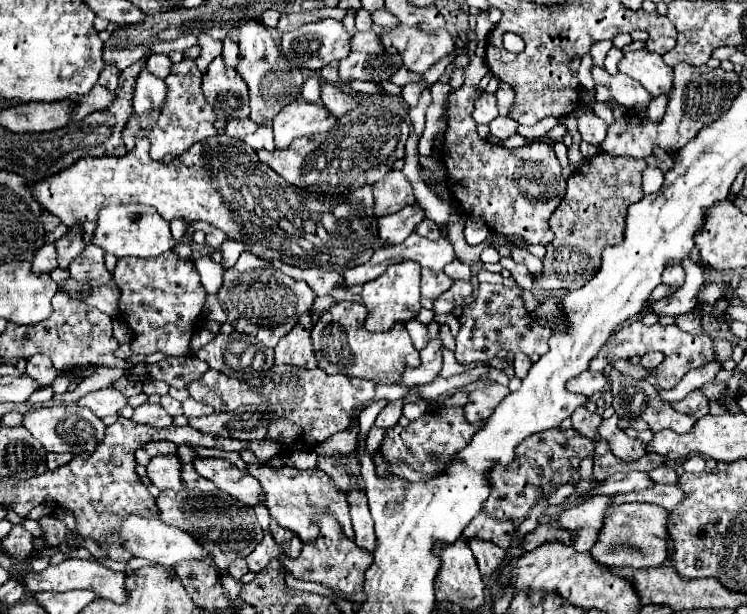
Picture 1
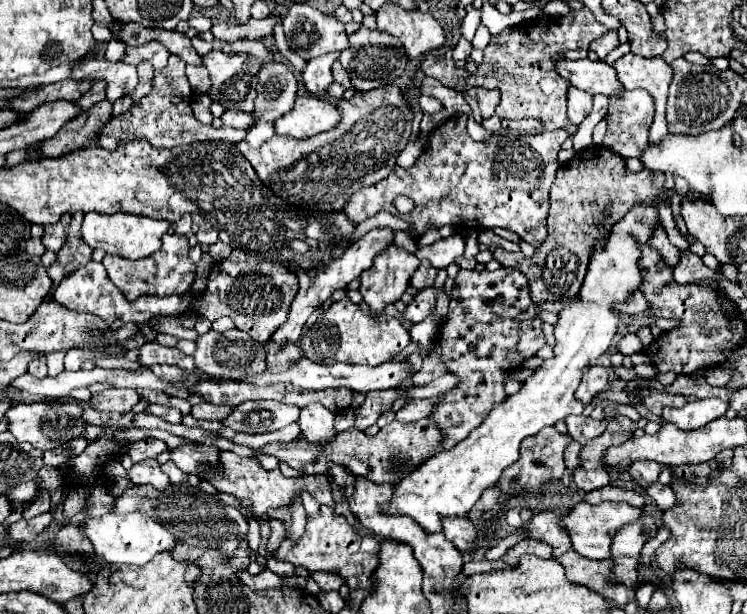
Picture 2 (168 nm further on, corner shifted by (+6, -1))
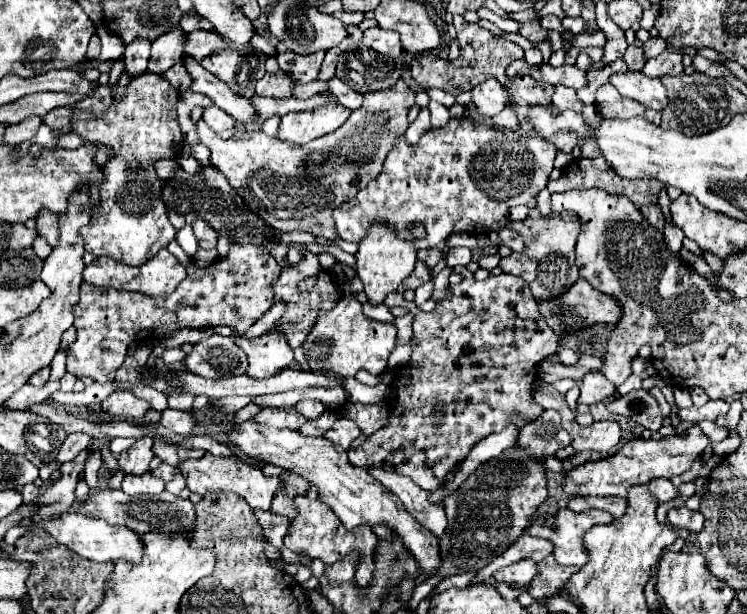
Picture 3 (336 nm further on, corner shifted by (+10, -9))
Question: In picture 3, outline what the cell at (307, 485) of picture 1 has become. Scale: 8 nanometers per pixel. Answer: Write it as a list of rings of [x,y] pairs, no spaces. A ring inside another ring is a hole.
[[[205,452],[203,458],[197,458],[197,460],[183,460],[179,464],[179,470],[183,472],[185,480],[187,480],[187,488],[195,494],[207,494],[207,492],[235,492],[239,496],[243,496],[251,508],[261,508],[261,510],[269,510],[271,508],[271,500],[275,496],[275,492],[283,486],[283,480],[273,476],[273,478],[267,478],[263,476],[261,468],[249,464],[249,462],[243,462],[235,456],[215,456],[211,452]]]

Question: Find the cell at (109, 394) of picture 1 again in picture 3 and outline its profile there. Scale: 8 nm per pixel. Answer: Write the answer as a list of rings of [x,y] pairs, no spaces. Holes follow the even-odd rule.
[[[113,392],[107,400],[101,402],[101,410],[109,416],[115,418],[133,418],[133,420],[141,420],[147,410],[149,410],[149,402],[133,396],[131,392]]]

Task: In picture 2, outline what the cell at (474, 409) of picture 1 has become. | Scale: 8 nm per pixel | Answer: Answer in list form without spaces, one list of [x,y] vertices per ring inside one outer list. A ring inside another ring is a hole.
[[[461,270],[455,282],[457,290],[451,292],[447,322],[441,328],[441,342],[437,338],[437,344],[441,344],[447,370],[459,376],[461,384],[449,390],[429,416],[445,434],[441,450],[449,450],[465,440],[485,420],[491,406],[507,398],[503,390],[505,376],[545,346],[541,318],[535,312],[527,278],[521,270]]]

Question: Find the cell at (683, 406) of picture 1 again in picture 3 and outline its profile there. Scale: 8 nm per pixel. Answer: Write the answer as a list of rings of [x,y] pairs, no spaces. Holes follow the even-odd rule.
[[[635,390],[635,392],[629,392],[629,394],[617,398],[615,402],[607,404],[607,410],[611,414],[627,416],[627,418],[635,420],[637,424],[649,428],[651,432],[657,432],[663,424],[663,416],[661,416],[657,400],[645,390]]]

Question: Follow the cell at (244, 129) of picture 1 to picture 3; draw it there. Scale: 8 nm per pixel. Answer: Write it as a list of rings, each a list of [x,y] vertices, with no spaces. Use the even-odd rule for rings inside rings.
[[[215,104],[213,106],[207,106],[205,110],[203,110],[203,120],[205,120],[205,124],[213,130],[213,132],[225,132],[225,130],[229,130],[233,124],[235,124],[235,120],[227,114],[227,112],[223,112],[221,108],[217,108]]]

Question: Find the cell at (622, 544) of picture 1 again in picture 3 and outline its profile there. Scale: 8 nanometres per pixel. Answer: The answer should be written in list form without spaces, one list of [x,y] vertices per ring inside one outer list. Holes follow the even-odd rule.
[[[561,508],[555,516],[537,518],[527,528],[527,532],[535,538],[549,540],[553,544],[553,556],[559,564],[581,568],[589,560],[581,542],[583,534],[595,524],[609,524],[611,520],[613,516],[601,510],[571,512],[567,508]]]

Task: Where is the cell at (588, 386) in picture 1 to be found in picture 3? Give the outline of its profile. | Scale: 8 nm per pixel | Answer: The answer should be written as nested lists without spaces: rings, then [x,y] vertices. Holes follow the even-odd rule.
[[[589,372],[581,380],[581,396],[577,402],[591,406],[595,402],[601,402],[601,400],[613,396],[615,392],[617,392],[617,388],[601,372]]]

